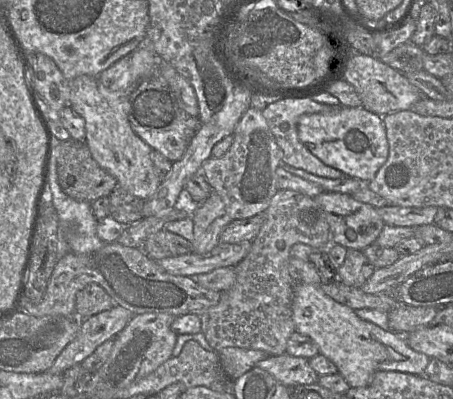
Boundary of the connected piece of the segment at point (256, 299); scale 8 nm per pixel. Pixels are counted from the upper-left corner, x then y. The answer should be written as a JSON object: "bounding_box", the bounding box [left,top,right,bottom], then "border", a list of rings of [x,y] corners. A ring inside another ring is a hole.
{"bounding_box":[200,190,331,356],"border":[[[278,190],[264,213],[265,221],[252,240],[249,253],[235,266],[235,284],[231,289],[221,292],[219,302],[200,315],[201,332],[215,352],[227,347],[237,347],[262,350],[270,356],[284,354],[287,341],[295,331],[292,308],[294,279],[289,273],[290,249],[296,243],[307,244],[314,249],[327,249],[331,245],[326,214],[310,196],[293,190]]]}

